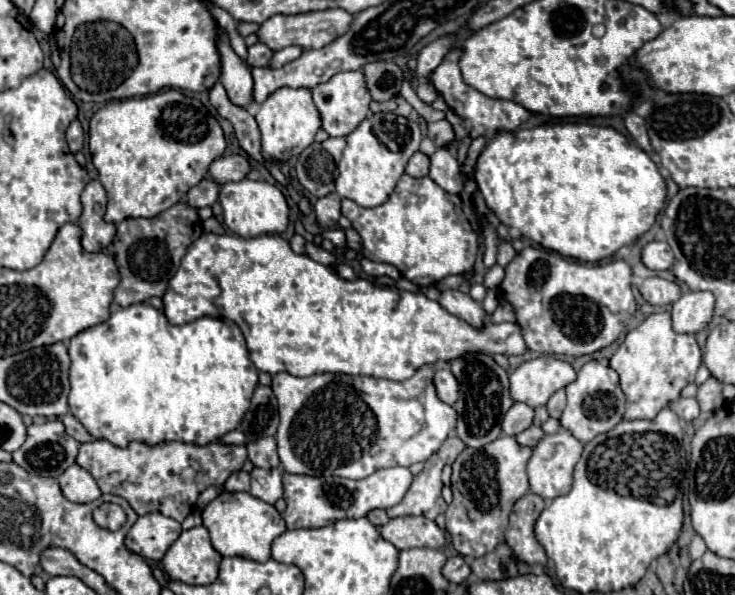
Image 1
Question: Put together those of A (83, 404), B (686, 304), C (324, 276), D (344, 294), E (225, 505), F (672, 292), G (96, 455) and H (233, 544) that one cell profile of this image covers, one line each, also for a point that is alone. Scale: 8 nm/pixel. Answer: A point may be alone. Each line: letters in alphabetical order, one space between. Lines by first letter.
A
B
C D
E H
F
G

